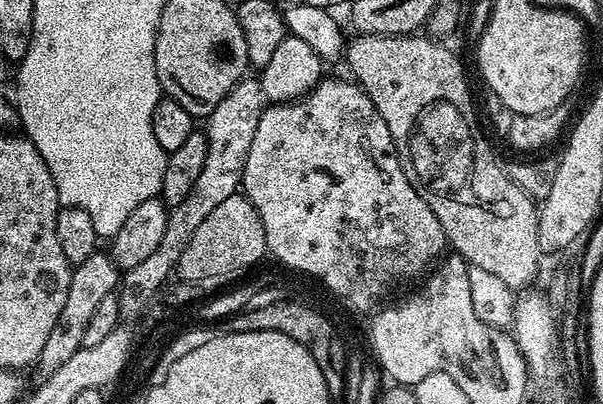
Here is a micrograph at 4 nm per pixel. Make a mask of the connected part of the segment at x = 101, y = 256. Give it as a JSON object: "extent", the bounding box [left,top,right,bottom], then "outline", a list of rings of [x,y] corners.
{"extent":[36,250,120,380],"outline":[[[105,250],[94,252],[88,261],[77,264],[70,272],[70,284],[68,285],[68,298],[64,300],[64,309],[60,309],[60,317],[56,317],[56,325],[52,325],[52,333],[48,333],[48,341],[44,341],[44,349],[38,355],[36,370],[39,380],[52,377],[72,353],[76,353],[83,347],[84,332],[88,330],[88,320],[100,305],[103,297],[115,294],[120,286],[120,269]]]}

